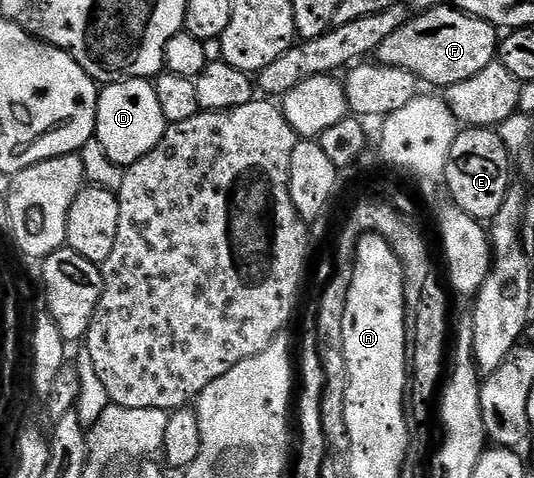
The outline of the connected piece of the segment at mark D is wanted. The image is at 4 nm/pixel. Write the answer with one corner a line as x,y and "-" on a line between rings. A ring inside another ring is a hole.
123,79
119,83
108,83
100,90
94,138
105,145
105,153
126,169
141,157
145,157
161,141
168,129
165,113
157,102
154,82
145,79

